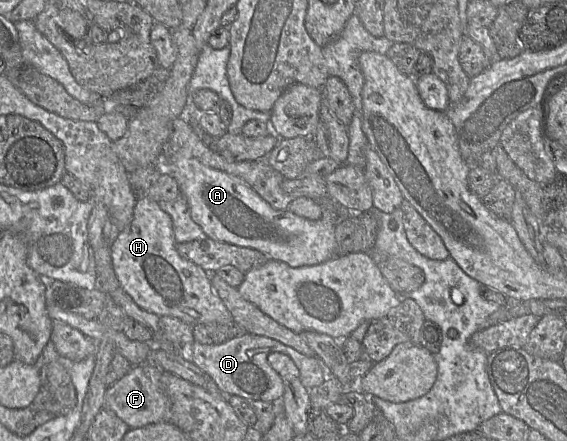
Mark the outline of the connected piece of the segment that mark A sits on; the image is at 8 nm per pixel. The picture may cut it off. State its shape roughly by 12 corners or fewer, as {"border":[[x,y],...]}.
{"border":[[179,152],[176,180],[209,239],[294,268],[337,255],[335,209],[308,220]]}

